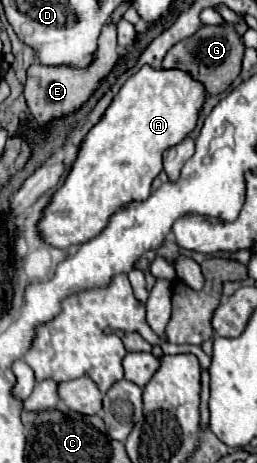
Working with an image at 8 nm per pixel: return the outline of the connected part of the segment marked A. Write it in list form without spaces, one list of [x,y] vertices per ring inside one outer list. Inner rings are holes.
[[[144,66],[134,76],[130,76],[120,92],[114,96],[112,104],[106,108],[100,122],[92,126],[90,132],[84,136],[70,174],[42,210],[42,218],[36,226],[42,242],[62,250],[84,244],[86,240],[92,240],[94,236],[98,236],[98,232],[102,232],[106,220],[110,220],[110,216],[118,208],[132,200],[146,200],[146,196],[150,196],[152,180],[162,170],[164,150],[180,144],[194,130],[196,118],[202,110],[202,102],[204,86],[192,80],[192,76],[182,70],[154,70],[150,66]]]

